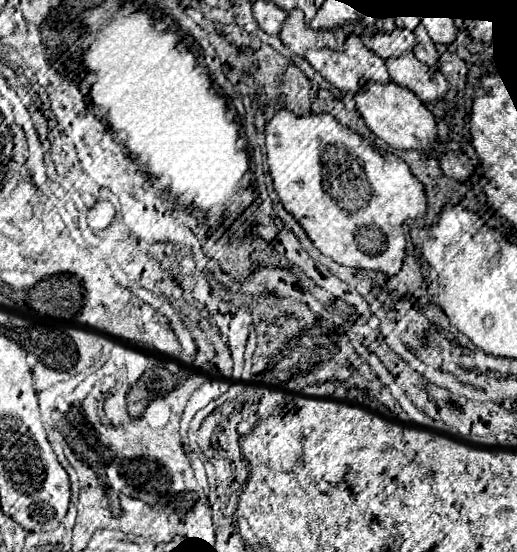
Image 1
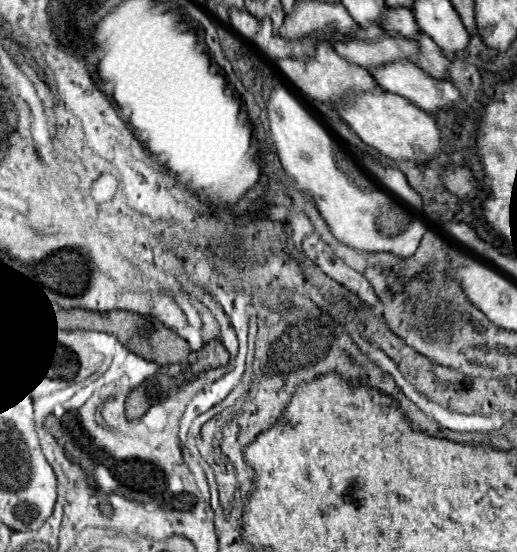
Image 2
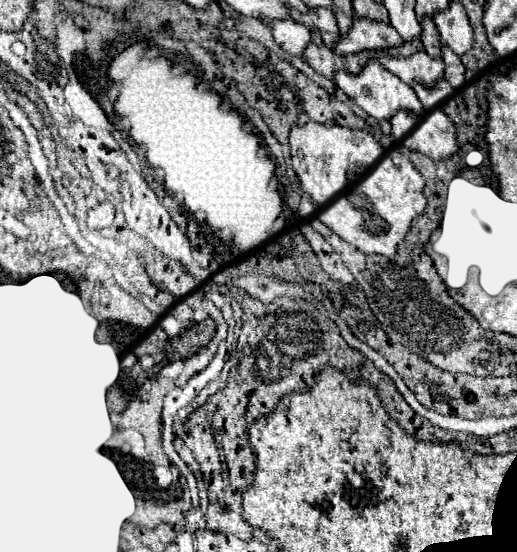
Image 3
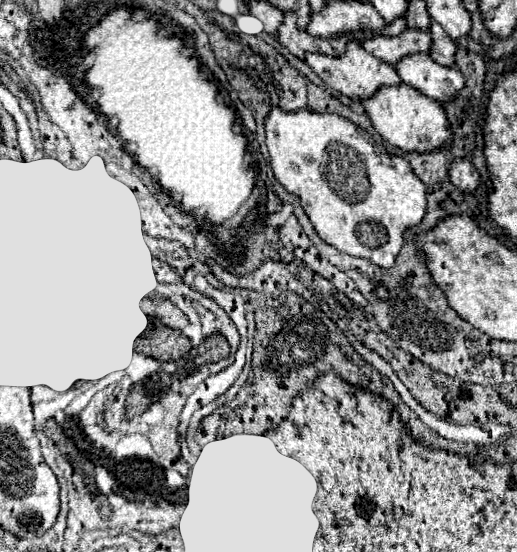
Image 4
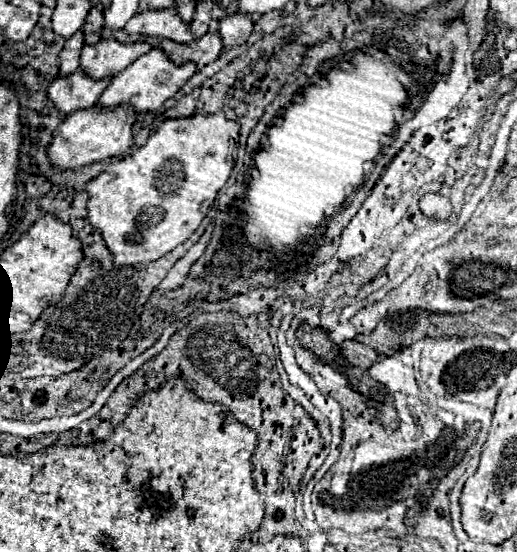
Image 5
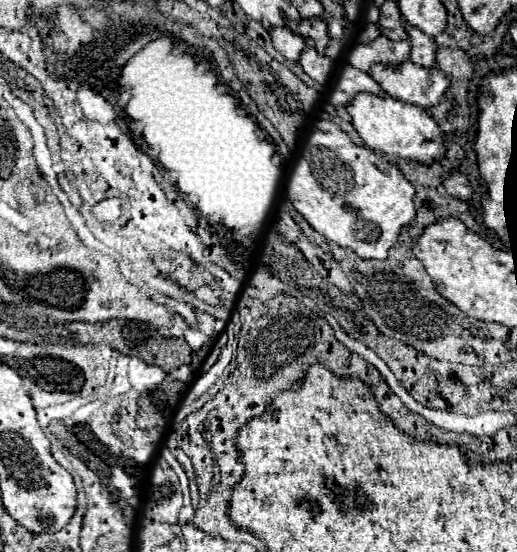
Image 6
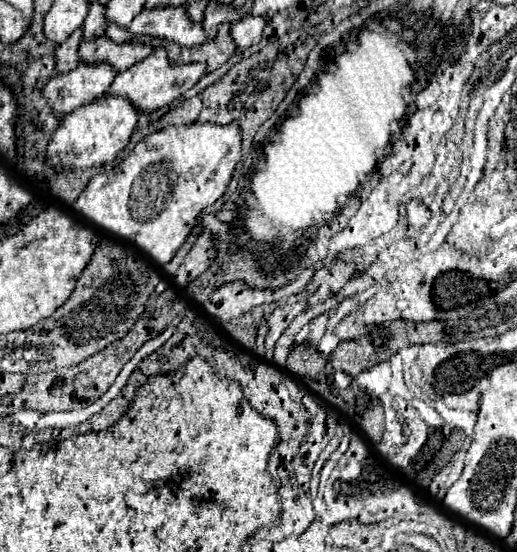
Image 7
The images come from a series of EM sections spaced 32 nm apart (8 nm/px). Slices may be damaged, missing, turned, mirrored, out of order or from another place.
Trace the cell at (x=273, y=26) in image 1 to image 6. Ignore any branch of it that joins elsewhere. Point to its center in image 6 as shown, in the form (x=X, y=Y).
(x=287, y=43)

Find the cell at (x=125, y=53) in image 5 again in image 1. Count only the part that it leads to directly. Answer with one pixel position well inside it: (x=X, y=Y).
(x=402, y=40)

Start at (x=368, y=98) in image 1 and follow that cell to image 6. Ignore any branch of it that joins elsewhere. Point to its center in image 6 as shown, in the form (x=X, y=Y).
(x=386, y=125)

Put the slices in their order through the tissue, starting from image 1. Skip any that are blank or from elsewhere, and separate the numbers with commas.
1, 2, 4, 7, 6, 3, 5

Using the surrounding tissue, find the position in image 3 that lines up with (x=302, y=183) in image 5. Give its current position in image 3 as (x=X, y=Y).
(x=222, y=187)

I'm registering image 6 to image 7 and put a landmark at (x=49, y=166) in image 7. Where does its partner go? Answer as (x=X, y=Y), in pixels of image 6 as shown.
(x=436, y=152)

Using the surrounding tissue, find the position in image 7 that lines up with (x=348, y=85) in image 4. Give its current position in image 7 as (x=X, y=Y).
(x=162, y=92)

